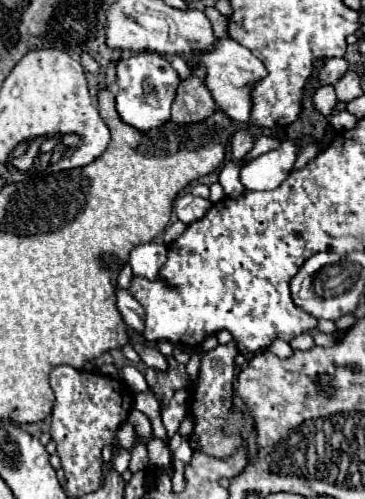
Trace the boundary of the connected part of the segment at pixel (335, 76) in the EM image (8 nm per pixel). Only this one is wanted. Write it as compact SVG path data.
M343 57L325 59L325 63L319 69L319 83L321 85L335 85L345 75L347 69L349 69L349 63Z

